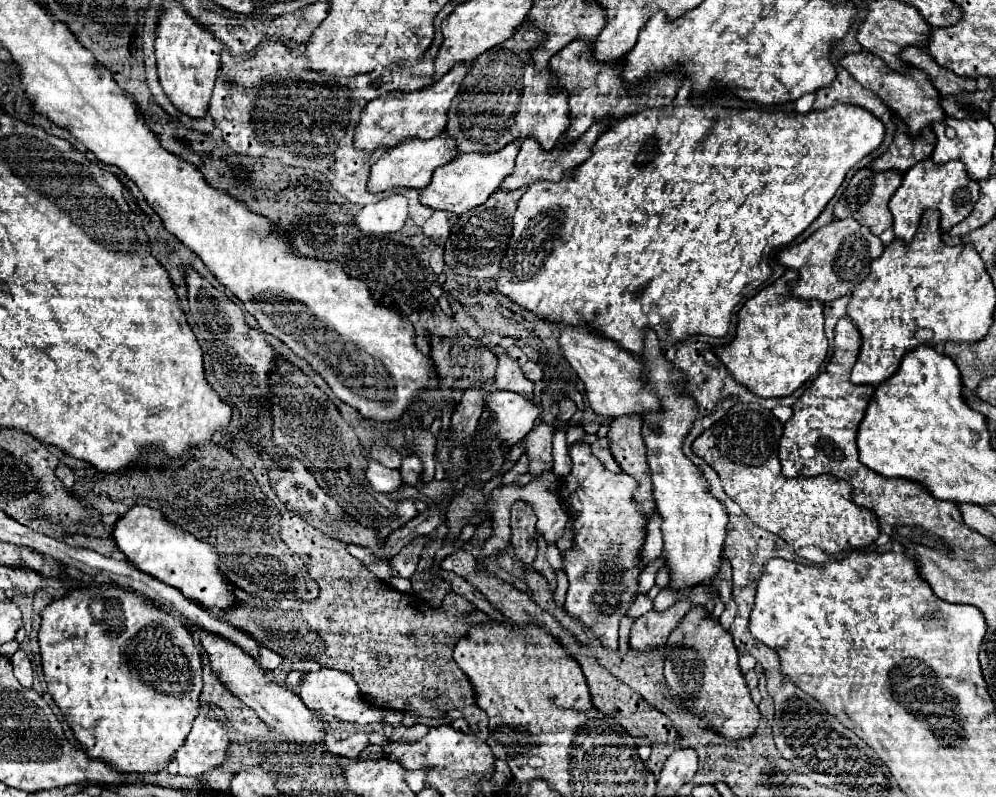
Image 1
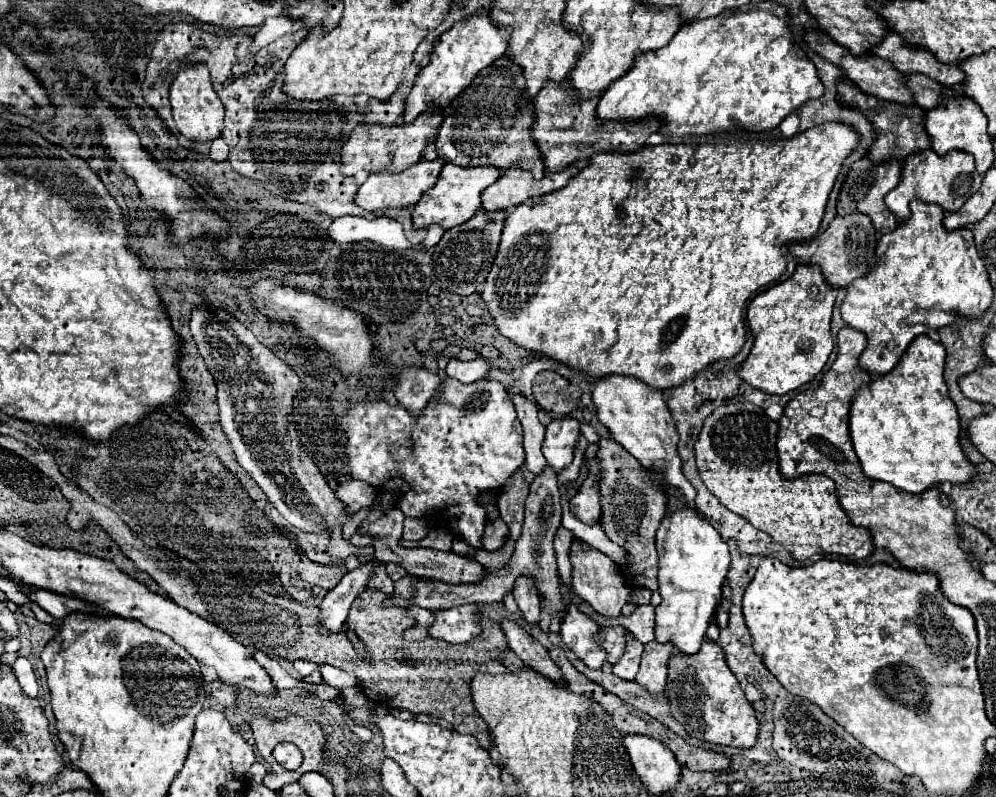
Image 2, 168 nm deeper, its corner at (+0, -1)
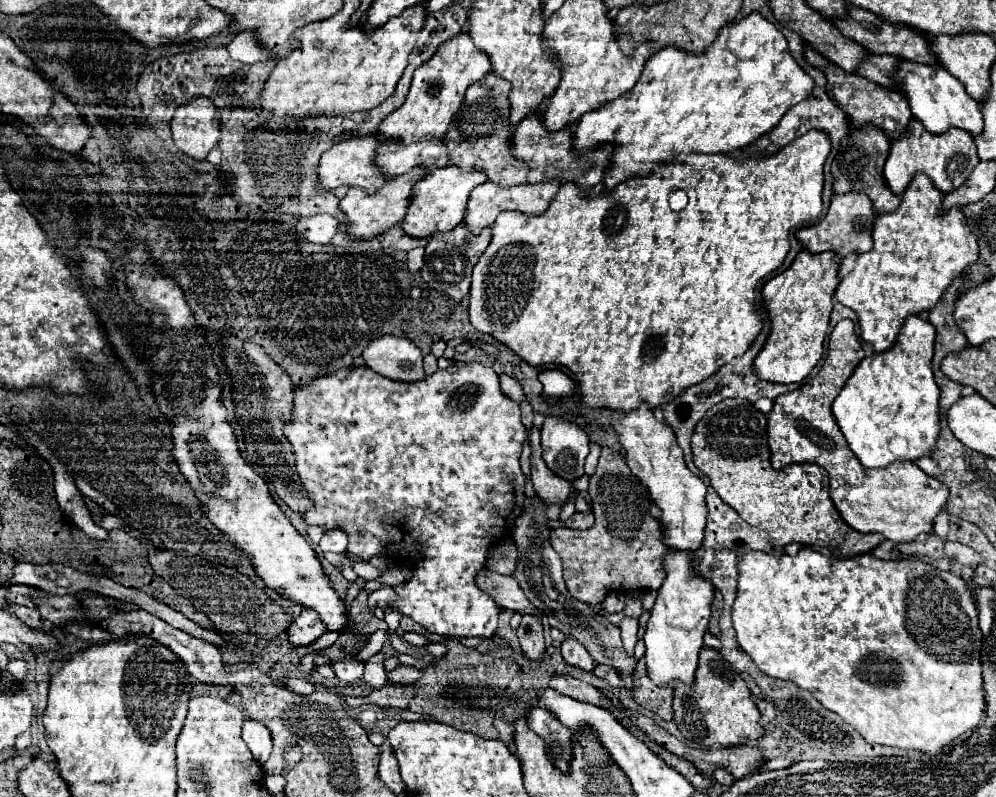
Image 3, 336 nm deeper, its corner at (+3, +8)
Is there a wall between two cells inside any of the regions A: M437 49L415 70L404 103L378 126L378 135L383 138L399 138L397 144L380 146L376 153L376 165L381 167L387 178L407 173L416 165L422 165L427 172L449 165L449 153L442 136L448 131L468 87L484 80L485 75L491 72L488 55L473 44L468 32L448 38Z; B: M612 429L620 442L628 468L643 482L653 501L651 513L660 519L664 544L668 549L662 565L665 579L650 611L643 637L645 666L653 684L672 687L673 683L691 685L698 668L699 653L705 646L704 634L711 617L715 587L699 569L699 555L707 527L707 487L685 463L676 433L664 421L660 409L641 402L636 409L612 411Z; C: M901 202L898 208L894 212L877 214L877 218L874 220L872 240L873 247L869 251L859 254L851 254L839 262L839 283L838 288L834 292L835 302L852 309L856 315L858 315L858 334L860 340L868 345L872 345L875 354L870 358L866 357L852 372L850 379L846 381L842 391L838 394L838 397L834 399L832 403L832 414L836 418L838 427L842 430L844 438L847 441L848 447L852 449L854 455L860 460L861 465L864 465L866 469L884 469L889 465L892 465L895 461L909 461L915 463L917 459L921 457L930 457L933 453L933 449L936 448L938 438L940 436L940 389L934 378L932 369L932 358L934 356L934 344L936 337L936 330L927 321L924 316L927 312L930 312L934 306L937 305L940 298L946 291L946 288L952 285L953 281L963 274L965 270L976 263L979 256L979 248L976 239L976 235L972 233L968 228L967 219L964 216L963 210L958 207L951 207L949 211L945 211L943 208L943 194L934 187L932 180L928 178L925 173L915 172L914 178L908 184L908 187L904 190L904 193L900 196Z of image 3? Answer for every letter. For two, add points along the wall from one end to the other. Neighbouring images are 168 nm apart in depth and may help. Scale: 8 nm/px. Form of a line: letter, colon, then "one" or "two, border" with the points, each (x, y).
A: one
B: two, border (668, 547), (695, 549), (697, 551)
C: two, border (923, 316), (911, 314), (901, 325), (895, 342), (886, 350), (875, 353)

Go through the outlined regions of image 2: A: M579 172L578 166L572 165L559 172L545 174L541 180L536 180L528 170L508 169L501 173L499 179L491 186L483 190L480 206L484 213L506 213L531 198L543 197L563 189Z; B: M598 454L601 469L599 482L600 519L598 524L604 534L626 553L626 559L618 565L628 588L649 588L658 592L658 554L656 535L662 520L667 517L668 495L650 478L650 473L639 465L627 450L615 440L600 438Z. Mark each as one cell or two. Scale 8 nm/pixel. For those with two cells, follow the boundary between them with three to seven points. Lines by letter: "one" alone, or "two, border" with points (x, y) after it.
A: one
B: one

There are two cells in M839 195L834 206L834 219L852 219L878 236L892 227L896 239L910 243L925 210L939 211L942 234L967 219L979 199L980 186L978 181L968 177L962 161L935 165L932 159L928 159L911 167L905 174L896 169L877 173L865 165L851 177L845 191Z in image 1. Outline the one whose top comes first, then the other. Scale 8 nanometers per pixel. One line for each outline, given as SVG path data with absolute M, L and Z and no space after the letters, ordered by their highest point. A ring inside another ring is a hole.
M932 159L918 163L902 174L902 183L889 201L893 216L893 233L896 239L910 243L925 210L938 210L940 232L948 233L957 223L967 219L980 196L978 181L971 180L962 161L949 161L943 165L933 164Z
M865 165L851 177L845 191L839 194L839 201L834 206L834 219L852 219L859 225L867 227L871 233L880 236L893 225L893 216L888 205L891 196L899 189L901 183L902 173L899 170L891 169L877 173L872 171L869 165Z

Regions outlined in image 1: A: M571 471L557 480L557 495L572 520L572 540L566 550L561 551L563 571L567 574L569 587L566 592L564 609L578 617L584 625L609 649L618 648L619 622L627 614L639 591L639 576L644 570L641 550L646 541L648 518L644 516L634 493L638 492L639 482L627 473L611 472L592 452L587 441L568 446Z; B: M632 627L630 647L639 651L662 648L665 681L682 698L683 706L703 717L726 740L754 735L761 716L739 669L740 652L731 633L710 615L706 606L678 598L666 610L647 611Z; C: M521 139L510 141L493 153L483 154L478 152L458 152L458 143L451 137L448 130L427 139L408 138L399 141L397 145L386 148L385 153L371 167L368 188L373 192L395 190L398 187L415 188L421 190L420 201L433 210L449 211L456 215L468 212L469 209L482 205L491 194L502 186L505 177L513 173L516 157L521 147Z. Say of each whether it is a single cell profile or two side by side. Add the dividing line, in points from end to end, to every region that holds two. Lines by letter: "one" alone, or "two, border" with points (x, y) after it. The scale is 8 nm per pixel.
A: one
B: two, border (693, 605), (668, 634), (662, 647)
C: two, border (459, 153), (449, 162), (439, 166), (432, 173), (429, 182), (422, 190)

